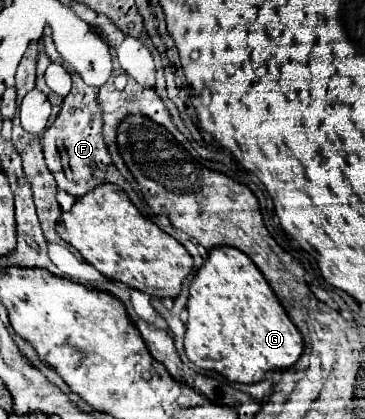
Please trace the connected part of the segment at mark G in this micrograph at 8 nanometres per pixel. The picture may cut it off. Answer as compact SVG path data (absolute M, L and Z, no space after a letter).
M216 247L210 251L206 263L192 279L186 311L188 311L188 323L186 323L184 349L188 359L196 367L216 371L232 383L264 381L264 375L268 371L282 371L292 367L304 351L300 331L288 319L286 311L282 309L280 301L276 299L264 275L258 271L258 267L252 263L248 255L244 255L234 247Z

